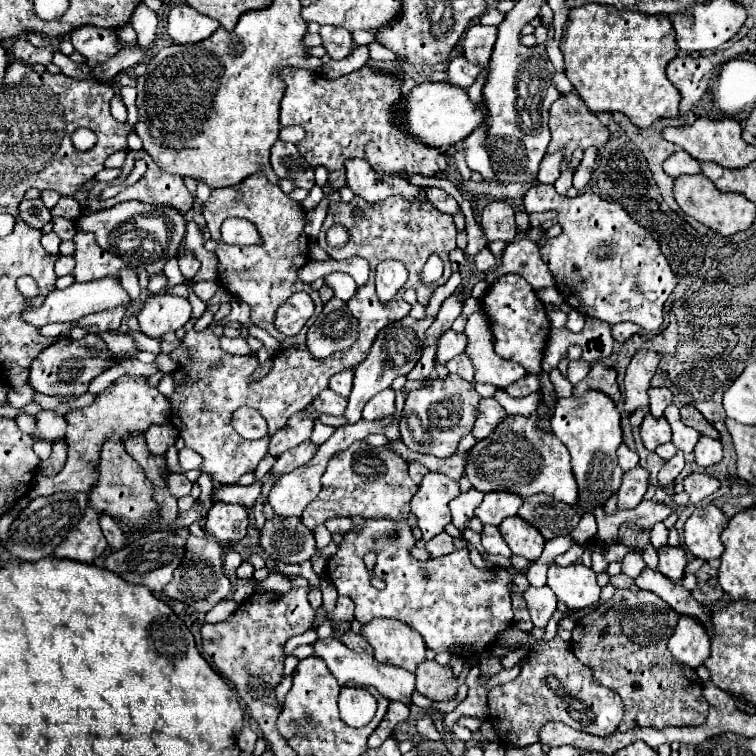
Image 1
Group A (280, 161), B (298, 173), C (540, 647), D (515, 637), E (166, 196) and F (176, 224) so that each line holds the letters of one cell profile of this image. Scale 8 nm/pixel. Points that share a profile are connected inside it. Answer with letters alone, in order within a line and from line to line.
A B
C D
E
F

